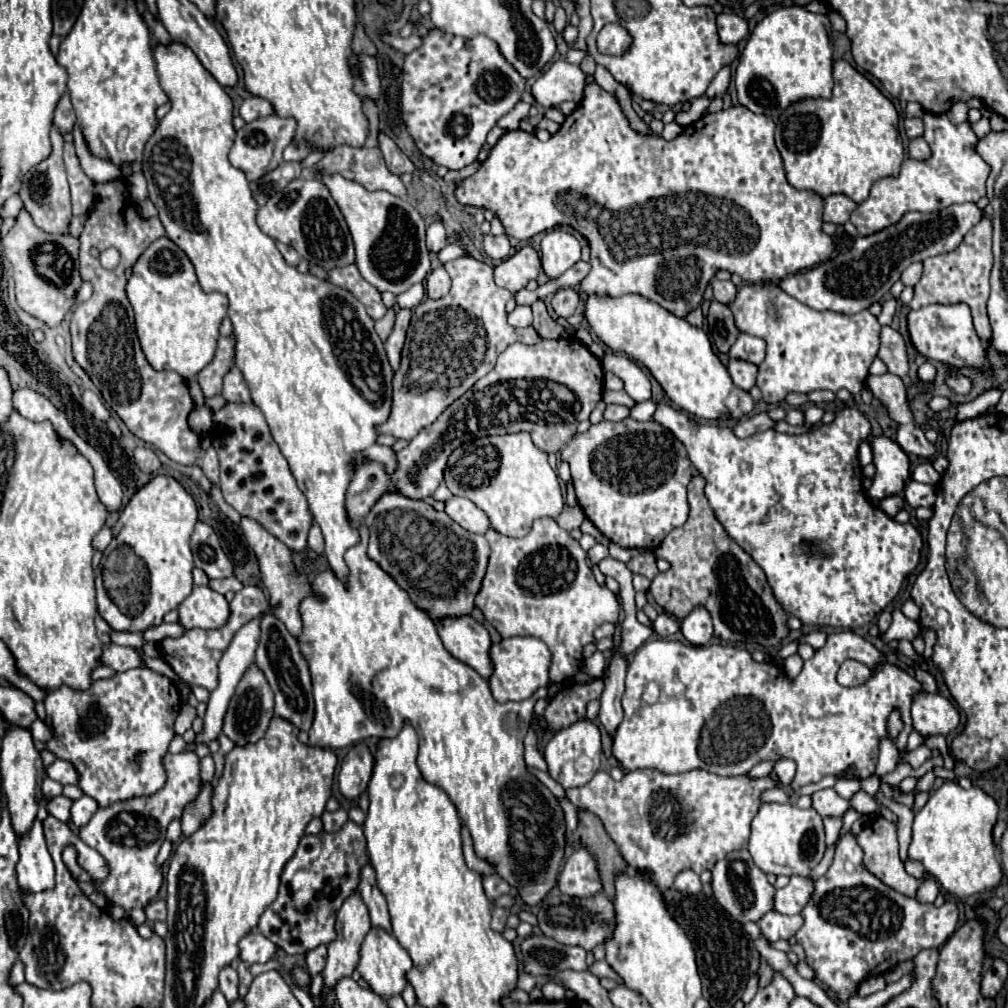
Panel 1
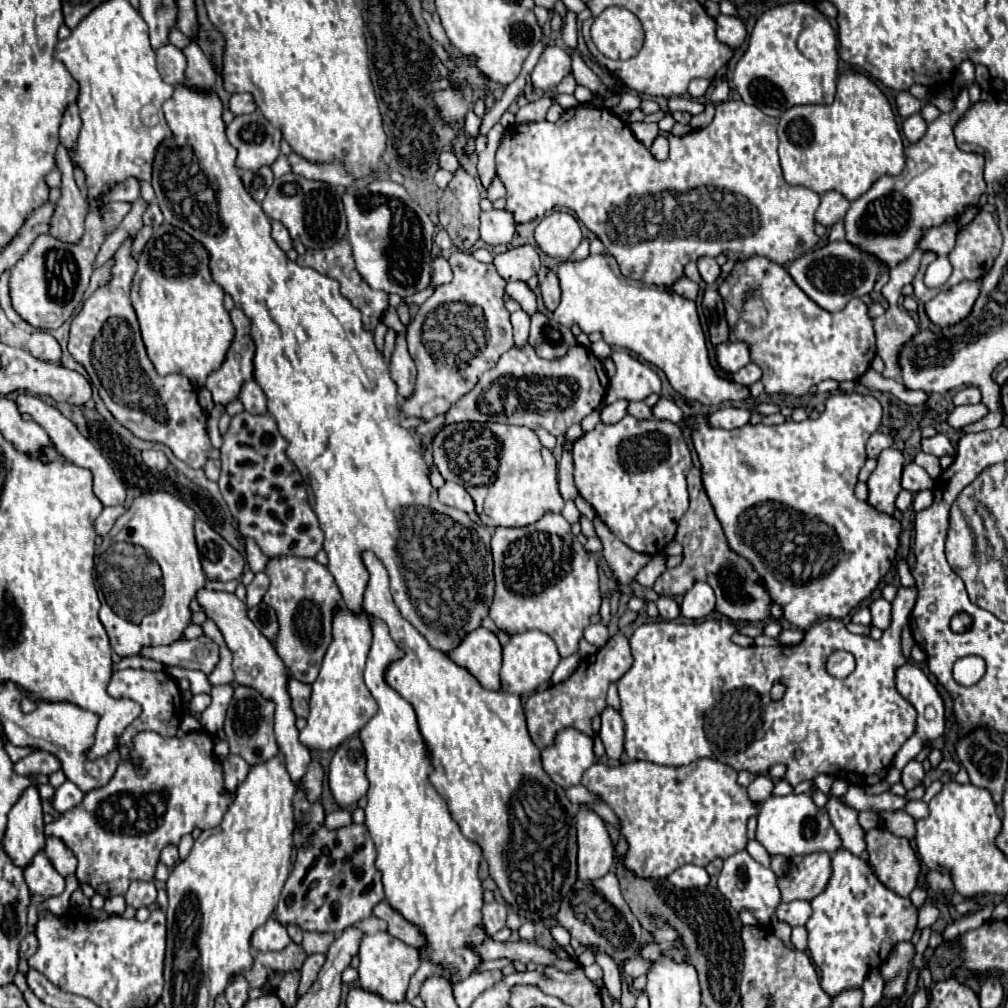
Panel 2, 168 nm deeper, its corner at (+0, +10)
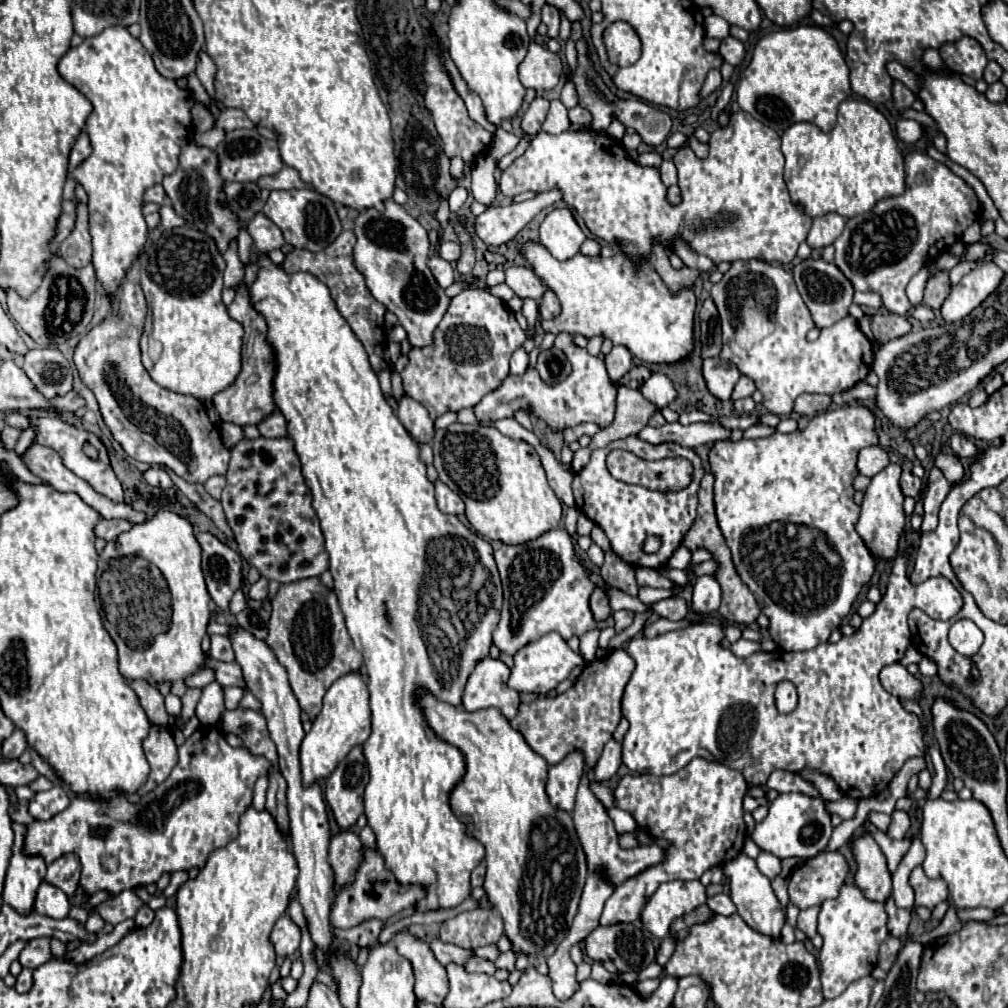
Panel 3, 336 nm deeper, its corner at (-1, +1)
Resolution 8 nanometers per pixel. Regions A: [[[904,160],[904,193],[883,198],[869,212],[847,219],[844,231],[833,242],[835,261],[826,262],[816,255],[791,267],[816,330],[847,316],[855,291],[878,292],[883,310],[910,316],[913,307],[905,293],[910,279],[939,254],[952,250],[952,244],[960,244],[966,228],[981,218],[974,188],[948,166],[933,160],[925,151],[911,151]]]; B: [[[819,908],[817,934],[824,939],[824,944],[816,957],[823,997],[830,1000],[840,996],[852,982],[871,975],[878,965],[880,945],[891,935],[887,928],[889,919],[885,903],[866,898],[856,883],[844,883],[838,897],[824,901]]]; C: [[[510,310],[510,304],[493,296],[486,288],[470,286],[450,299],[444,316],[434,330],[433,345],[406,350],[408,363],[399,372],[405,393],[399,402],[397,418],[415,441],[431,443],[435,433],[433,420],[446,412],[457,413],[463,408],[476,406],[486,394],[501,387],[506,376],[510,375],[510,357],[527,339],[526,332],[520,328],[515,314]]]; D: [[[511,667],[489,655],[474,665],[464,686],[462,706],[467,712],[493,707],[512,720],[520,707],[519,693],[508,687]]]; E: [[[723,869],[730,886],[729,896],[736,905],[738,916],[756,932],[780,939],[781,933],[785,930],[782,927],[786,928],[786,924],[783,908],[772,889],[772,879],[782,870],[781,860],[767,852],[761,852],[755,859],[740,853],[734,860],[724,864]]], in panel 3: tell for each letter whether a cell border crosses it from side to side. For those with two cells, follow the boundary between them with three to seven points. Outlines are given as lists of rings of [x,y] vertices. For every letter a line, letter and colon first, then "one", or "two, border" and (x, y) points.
A: two, border (835, 261), (834, 264), (855, 290)
B: one
C: two, border (404, 393), (413, 397), (427, 411), (432, 420)
D: one
E: two, border (755, 859), (757, 867), (771, 879)

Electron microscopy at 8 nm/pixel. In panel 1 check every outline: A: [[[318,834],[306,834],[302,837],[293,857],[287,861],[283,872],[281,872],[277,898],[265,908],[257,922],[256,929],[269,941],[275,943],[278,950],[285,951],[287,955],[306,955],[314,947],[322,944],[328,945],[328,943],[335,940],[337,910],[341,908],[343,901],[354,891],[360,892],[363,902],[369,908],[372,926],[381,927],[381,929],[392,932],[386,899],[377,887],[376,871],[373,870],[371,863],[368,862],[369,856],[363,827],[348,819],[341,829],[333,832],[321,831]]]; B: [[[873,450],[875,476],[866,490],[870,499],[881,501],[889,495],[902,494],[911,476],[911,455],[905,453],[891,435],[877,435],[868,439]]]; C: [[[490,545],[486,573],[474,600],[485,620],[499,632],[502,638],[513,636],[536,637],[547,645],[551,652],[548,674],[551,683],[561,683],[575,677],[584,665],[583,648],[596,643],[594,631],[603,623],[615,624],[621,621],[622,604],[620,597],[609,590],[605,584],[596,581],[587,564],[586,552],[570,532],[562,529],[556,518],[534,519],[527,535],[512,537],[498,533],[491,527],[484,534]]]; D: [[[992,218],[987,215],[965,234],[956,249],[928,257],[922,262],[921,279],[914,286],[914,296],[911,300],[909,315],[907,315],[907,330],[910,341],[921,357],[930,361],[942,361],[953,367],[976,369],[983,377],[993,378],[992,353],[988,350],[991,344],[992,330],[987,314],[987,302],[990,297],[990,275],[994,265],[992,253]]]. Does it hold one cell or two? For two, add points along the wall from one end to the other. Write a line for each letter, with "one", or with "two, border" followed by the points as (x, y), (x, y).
A: two, border (368, 862), (357, 875), (358, 890)
B: one
C: one
D: two, border (911, 310), (924, 304), (956, 304), (963, 302), (970, 311), (974, 331), (987, 348)

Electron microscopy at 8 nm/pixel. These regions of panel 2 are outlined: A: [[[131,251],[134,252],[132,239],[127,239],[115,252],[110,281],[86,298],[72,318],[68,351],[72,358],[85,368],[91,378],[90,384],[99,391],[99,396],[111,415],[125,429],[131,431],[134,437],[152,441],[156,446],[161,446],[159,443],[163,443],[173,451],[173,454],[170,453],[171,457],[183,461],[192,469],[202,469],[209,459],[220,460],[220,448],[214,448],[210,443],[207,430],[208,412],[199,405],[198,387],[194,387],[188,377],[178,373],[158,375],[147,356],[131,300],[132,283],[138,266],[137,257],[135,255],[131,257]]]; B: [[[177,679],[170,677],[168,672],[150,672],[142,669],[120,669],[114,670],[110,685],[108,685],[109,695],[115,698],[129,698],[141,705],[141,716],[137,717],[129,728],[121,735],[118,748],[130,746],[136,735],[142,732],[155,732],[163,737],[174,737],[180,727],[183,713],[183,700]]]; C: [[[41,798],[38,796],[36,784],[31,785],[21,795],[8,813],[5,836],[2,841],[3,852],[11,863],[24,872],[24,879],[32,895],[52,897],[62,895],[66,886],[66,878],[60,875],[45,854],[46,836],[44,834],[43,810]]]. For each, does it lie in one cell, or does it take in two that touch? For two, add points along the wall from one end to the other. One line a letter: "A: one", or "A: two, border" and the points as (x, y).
A: one
B: one
C: two, border (43, 850), (30, 861), (23, 871)

